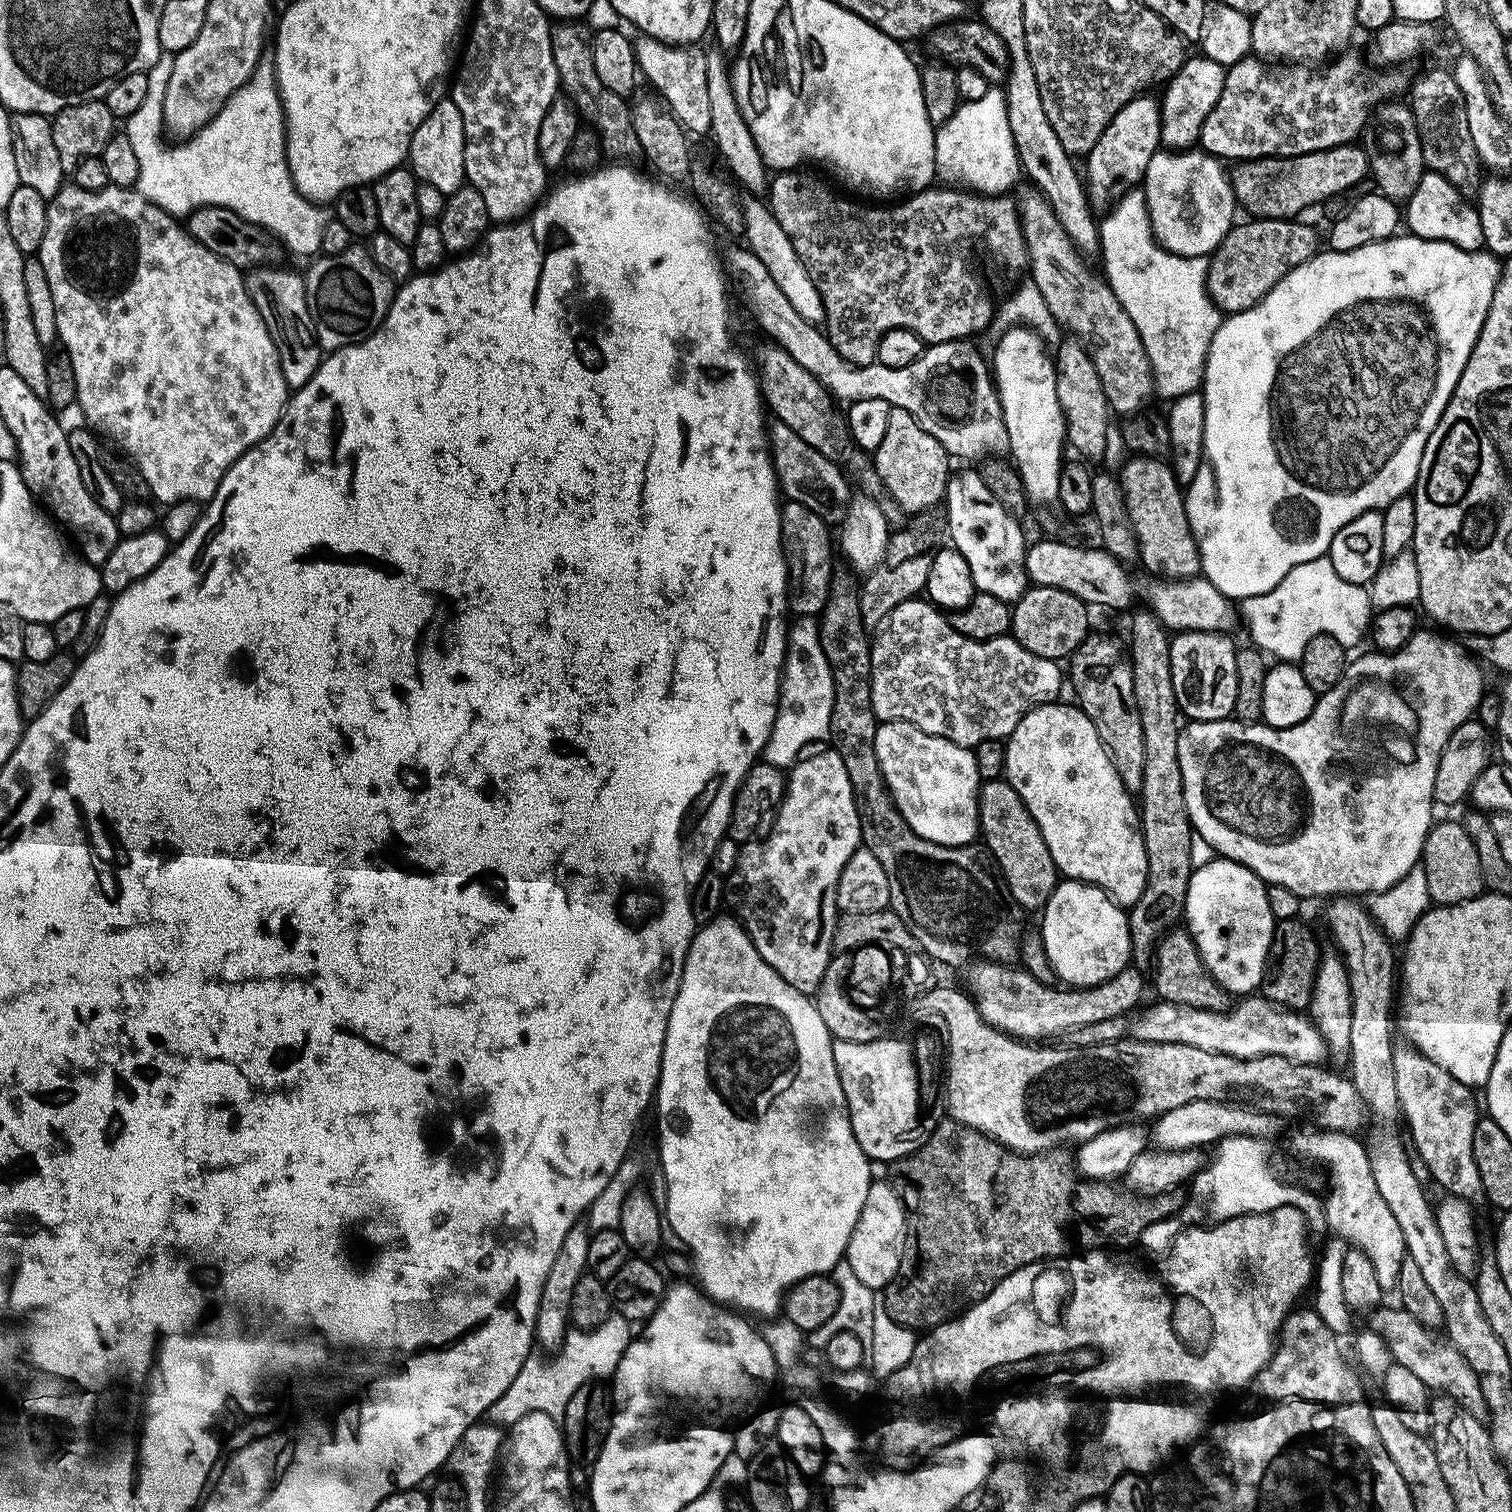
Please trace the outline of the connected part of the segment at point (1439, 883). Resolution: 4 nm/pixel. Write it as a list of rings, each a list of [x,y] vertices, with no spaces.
[[[1444,820],[1433,823],[1428,830],[1428,836],[1424,839],[1424,851],[1422,853],[1422,866],[1426,870],[1426,886],[1430,886],[1430,898],[1436,906],[1461,904],[1467,900],[1473,900],[1485,895],[1486,889],[1482,882],[1482,866],[1478,862],[1478,850],[1474,850],[1474,842],[1463,823],[1452,820]]]

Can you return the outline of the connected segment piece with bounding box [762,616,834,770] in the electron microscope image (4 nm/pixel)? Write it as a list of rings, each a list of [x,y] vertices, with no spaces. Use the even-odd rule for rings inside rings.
[[[799,616],[796,623],[798,623],[796,634],[795,632],[789,633],[786,649],[789,671],[794,672],[794,689],[788,694],[786,692],[778,704],[778,714],[782,718],[782,726],[779,727],[775,735],[780,738],[769,739],[764,745],[762,753],[763,763],[772,764],[781,770],[787,769],[805,751],[805,749],[803,750],[804,743],[808,739],[824,741],[829,739],[828,727],[834,702],[832,671],[826,662],[826,654],[822,650],[820,625],[817,617]],[[786,735],[796,736],[796,740],[778,740]]]

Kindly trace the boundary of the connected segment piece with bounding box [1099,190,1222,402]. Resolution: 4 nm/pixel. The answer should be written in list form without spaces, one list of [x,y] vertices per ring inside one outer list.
[[[1143,191],[1129,192],[1127,196],[1121,197],[1109,212],[1112,213],[1099,225],[1100,252],[1102,257],[1104,256],[1103,275],[1126,314],[1130,314],[1130,322],[1134,322],[1142,338],[1142,346],[1152,367],[1155,391],[1159,395],[1161,392],[1166,398],[1165,401],[1177,400],[1182,394],[1190,394],[1201,387],[1208,346],[1222,319],[1220,309],[1208,296],[1208,260],[1203,256],[1175,256],[1156,243],[1152,224],[1148,221],[1148,208],[1144,205]]]

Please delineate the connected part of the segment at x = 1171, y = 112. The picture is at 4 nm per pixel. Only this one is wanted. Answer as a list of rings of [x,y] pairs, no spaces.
[[[1203,54],[1185,60],[1179,72],[1167,81],[1160,105],[1160,142],[1168,150],[1188,150],[1200,139],[1200,131],[1216,104],[1226,92],[1225,65],[1208,59]]]

